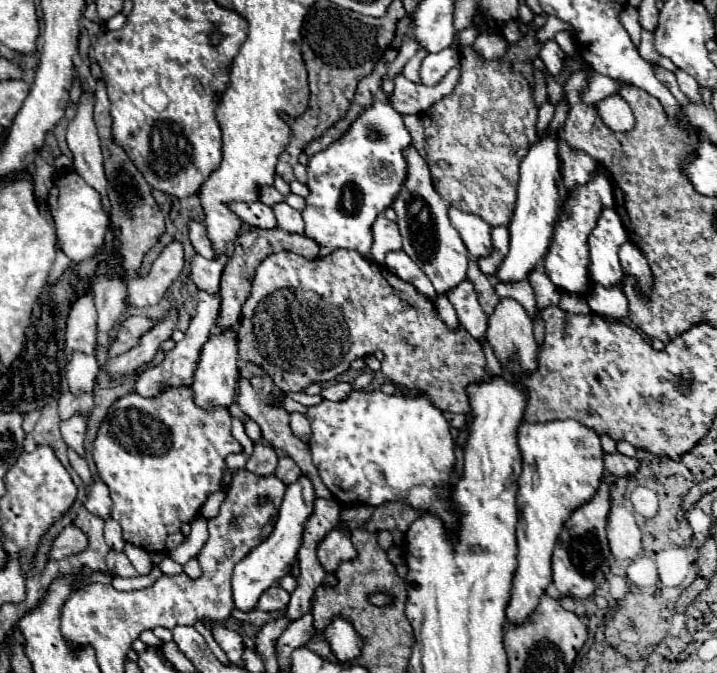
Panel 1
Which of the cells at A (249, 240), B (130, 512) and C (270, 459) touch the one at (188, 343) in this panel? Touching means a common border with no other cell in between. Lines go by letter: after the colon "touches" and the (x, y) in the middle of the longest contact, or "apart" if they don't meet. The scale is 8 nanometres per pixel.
A: touches (218, 310)
B: touches (160, 390)
C: apart

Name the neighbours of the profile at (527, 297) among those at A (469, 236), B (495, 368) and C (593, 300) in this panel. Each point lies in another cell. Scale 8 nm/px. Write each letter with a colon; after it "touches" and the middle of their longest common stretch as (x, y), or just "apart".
A: apart
B: apart
C: apart

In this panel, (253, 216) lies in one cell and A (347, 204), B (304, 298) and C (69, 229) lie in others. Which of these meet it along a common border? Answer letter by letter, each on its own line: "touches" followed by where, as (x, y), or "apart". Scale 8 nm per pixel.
A: apart
B: apart
C: apart

